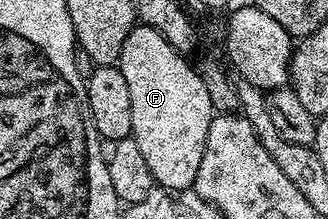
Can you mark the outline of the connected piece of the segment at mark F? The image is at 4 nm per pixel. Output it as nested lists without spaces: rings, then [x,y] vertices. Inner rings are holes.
[[[140,24],[134,26],[133,31],[127,36],[121,53],[119,65],[123,72],[123,80],[127,80],[127,89],[131,92],[131,136],[139,144],[139,152],[143,152],[147,168],[151,168],[154,183],[163,190],[188,190],[192,187],[199,172],[199,160],[203,160],[207,128],[211,128],[211,120],[215,117],[205,82],[196,69],[192,70],[189,67],[189,61],[186,55],[171,48],[171,44],[167,44],[167,40],[159,36],[159,32]]]

